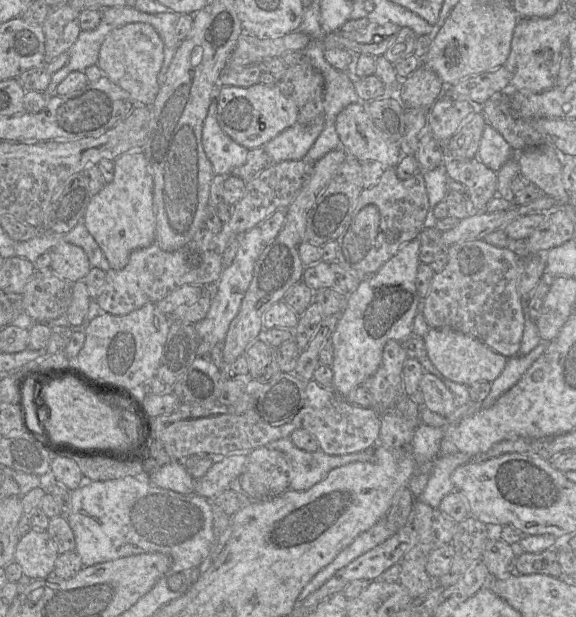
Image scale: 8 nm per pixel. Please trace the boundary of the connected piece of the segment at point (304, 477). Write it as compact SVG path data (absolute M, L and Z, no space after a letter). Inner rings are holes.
M289 438L275 440L264 447L278 450L285 455L288 462L289 489L294 491L306 491L323 480L333 469L352 462L371 461L374 455L374 446L359 452L344 455L330 455L321 450L307 452L296 447Z

